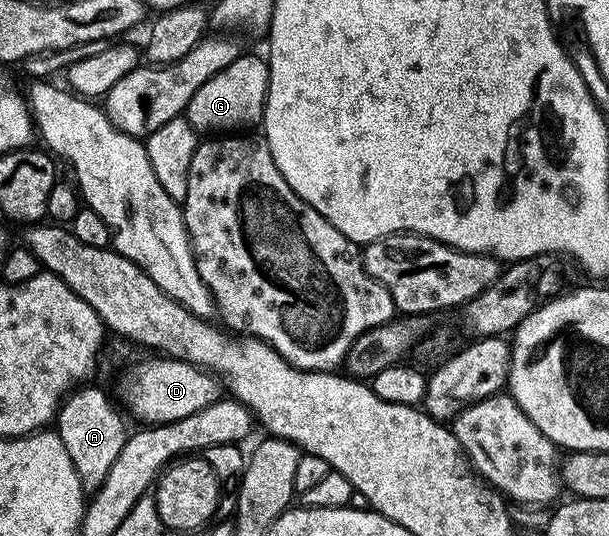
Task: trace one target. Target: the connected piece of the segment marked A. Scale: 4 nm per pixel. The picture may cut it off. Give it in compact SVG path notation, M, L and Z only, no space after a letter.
M88 385L77 386L64 396L60 410L56 412L54 430L62 437L62 445L66 445L70 461L74 461L74 469L85 492L93 493L106 481L107 474L110 473L111 466L122 451L130 431L129 428L124 428L125 416L118 410L115 402L112 404L108 400L108 395L102 388L84 386Z

